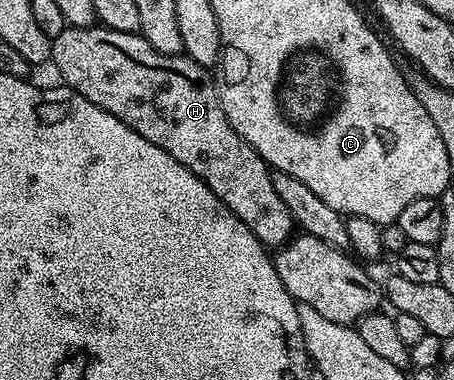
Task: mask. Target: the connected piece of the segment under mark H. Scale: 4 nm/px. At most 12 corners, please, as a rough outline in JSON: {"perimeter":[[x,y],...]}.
{"perimeter":[[139,33],[52,38],[67,88],[174,155],[263,245],[294,233],[213,74]]}

